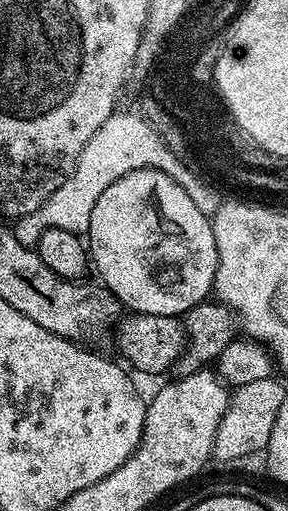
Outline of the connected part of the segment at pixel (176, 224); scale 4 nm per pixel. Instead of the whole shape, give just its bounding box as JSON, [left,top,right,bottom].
[86,168,218,317]

